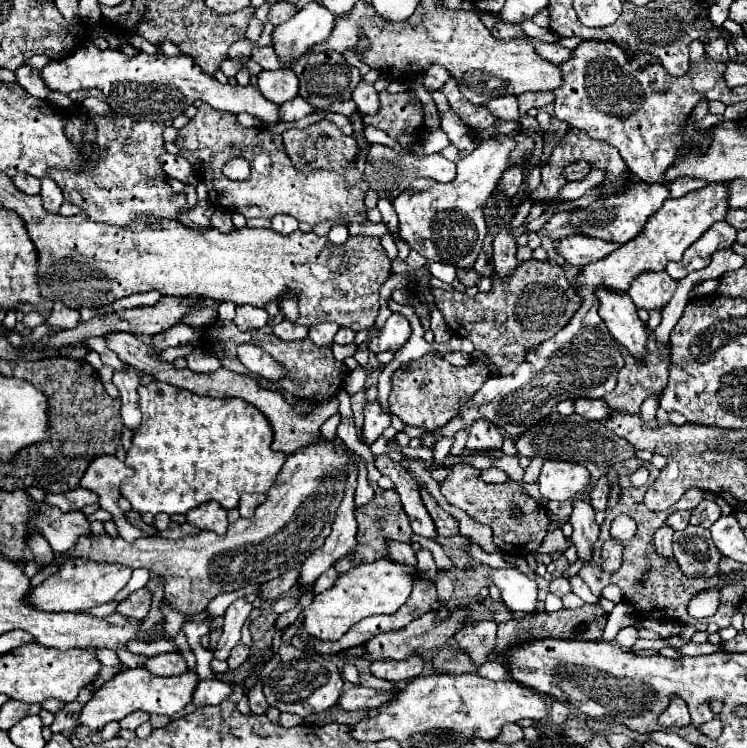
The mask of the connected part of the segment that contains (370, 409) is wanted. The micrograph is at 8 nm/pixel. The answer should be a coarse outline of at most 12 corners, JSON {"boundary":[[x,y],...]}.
{"boundary":[[376,402],[364,404],[362,442],[372,446],[390,426],[390,416]]}

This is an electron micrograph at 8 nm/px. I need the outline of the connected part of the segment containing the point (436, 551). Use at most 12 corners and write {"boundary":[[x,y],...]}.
{"boundary":[[417,534],[412,542],[432,552],[438,569],[445,573],[460,571],[440,544]]}

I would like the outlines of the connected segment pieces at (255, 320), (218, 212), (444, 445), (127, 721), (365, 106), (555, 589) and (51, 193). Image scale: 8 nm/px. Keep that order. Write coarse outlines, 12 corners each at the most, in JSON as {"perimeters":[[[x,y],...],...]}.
{"perimeters":[[[236,306],[234,324],[242,330],[260,330],[268,312],[254,306]],[[216,208],[210,224],[222,232],[232,230],[232,214]],[[446,436],[434,444],[434,468],[444,462],[454,440]],[[132,712],[120,722],[122,728],[136,730],[146,722],[144,712]],[[372,84],[352,92],[360,114],[378,112],[378,92]],[[556,576],[550,582],[550,592],[564,596],[570,592],[570,584],[566,578]],[[42,178],[42,206],[58,212],[64,196],[52,178]]]}

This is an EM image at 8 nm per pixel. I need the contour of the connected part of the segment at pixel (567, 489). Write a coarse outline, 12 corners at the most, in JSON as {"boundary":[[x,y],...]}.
{"boundary":[[550,460],[540,472],[546,500],[570,500],[588,484],[588,470]]}

